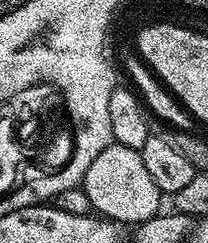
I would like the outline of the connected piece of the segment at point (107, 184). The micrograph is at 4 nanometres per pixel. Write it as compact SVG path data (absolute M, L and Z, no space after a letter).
M117 142L102 148L94 164L86 168L82 185L86 196L90 196L92 210L99 217L107 218L117 224L125 224L124 222L139 224L161 213L162 195L158 184L154 184L146 168L143 153L134 148L126 148Z

